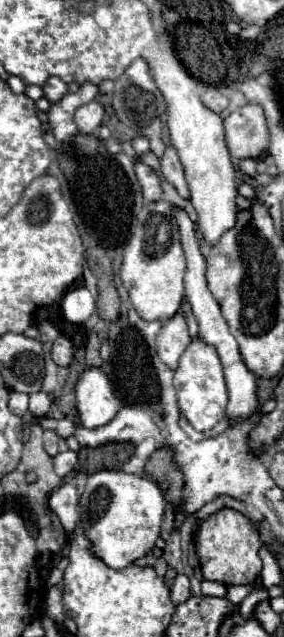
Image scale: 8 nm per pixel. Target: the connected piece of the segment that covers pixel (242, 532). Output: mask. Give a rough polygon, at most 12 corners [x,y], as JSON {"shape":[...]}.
{"shape":[[222,509],[198,529],[202,573],[252,583],[262,569],[258,527]]}

